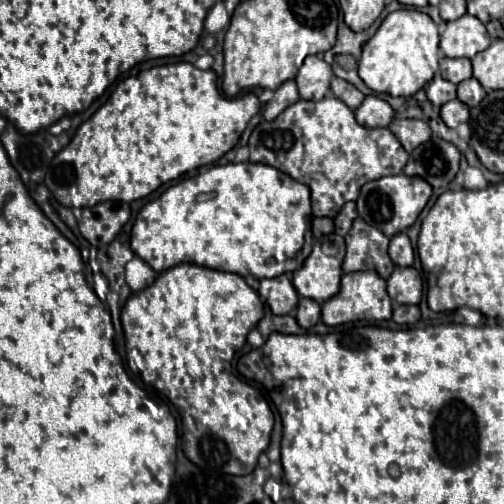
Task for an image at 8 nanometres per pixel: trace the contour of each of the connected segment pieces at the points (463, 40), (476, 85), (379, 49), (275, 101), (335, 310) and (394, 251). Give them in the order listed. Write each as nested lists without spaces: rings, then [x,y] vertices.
[[[470,14],[446,22],[446,30],[440,36],[440,48],[448,58],[474,58],[478,52],[486,50],[490,42],[486,26]]]
[[[468,78],[468,80],[458,84],[458,100],[470,108],[474,108],[484,96],[486,96],[486,92],[484,92],[482,84],[474,78]]]
[[[404,8],[390,12],[382,20],[378,32],[366,42],[362,58],[358,62],[358,74],[366,82],[366,86],[376,92],[408,98],[434,78],[438,60],[438,26],[428,14],[416,8]]]
[[[294,80],[284,82],[278,90],[274,90],[274,98],[264,106],[264,118],[266,120],[274,120],[284,108],[292,106],[298,100],[300,100],[300,96],[298,96],[296,82]]]
[[[348,272],[342,276],[342,286],[336,296],[322,304],[322,320],[328,326],[338,326],[354,320],[390,320],[392,300],[386,292],[386,280],[378,272]]]
[[[400,232],[390,238],[390,258],[396,266],[412,266],[414,264],[414,250],[412,250],[408,234]]]

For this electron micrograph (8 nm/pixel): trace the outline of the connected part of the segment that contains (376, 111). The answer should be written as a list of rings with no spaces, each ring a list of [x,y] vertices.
[[[366,96],[360,108],[356,110],[356,120],[366,128],[378,128],[378,126],[386,128],[392,116],[394,116],[392,106],[378,96]]]

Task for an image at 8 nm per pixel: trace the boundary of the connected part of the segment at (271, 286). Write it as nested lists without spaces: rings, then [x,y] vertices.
[[[286,274],[270,278],[270,280],[260,280],[258,294],[268,302],[274,314],[290,314],[296,310],[298,292]]]

